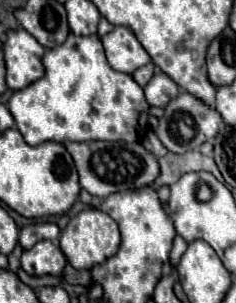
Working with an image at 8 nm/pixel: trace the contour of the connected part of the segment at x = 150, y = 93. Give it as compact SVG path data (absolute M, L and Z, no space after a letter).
M165 73L153 75L153 79L143 87L143 91L145 91L147 103L155 105L155 107L165 107L167 101L171 101L179 95L177 83Z

